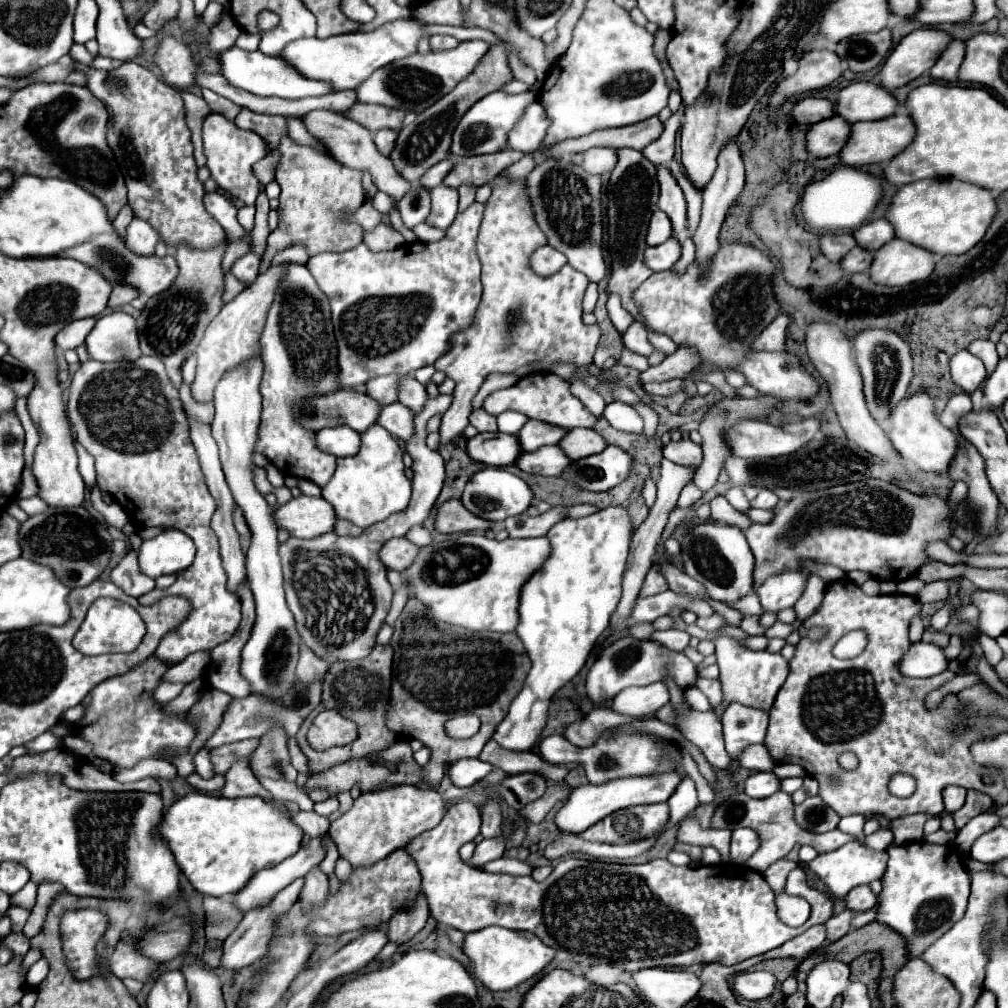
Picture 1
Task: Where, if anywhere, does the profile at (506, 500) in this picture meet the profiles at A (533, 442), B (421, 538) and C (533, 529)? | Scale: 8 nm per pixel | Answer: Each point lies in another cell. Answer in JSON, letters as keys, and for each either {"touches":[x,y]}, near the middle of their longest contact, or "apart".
{"A":"apart","B":"apart","C":{"touches":[512,515]}}

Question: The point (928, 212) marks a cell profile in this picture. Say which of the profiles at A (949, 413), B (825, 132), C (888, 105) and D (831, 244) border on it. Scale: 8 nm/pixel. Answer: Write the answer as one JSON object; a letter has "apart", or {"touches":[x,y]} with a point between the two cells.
{"A":"apart","B":"apart","C":"apart","D":"apart"}

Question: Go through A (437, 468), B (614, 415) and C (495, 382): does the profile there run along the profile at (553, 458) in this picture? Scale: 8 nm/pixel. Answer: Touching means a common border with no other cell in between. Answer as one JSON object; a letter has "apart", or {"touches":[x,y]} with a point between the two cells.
{"A":"apart","B":"apart","C":"apart"}

